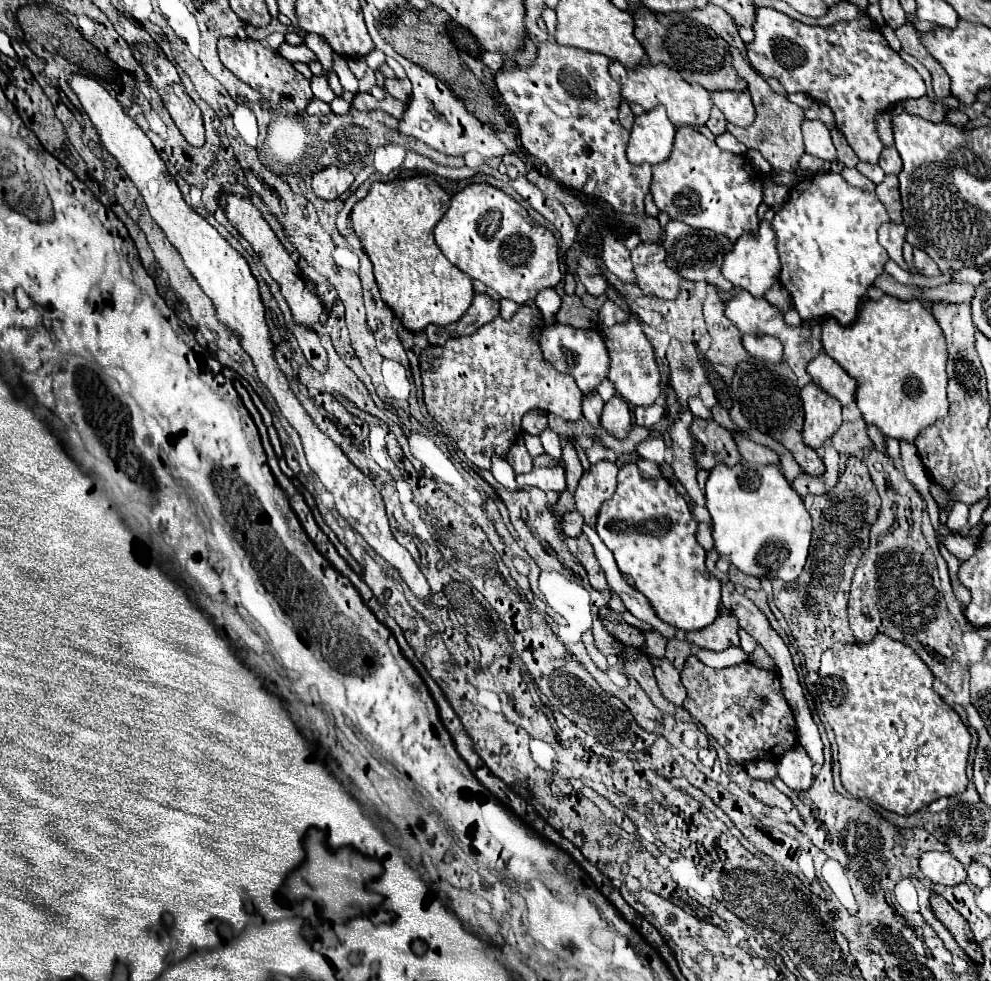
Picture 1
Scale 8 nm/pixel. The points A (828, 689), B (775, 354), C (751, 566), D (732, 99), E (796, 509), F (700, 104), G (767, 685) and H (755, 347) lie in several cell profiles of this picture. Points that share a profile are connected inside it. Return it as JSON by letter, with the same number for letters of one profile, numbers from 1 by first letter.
{"A":1,"B":2,"C":3,"D":4,"E":3,"F":5,"G":6,"H":2}

